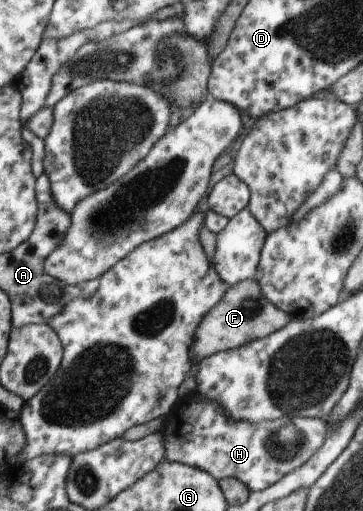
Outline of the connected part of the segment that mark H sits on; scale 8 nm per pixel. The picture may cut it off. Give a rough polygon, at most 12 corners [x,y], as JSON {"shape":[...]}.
{"shape":[[197,389],[160,433],[164,460],[250,492],[304,465],[322,418],[229,418]]}

